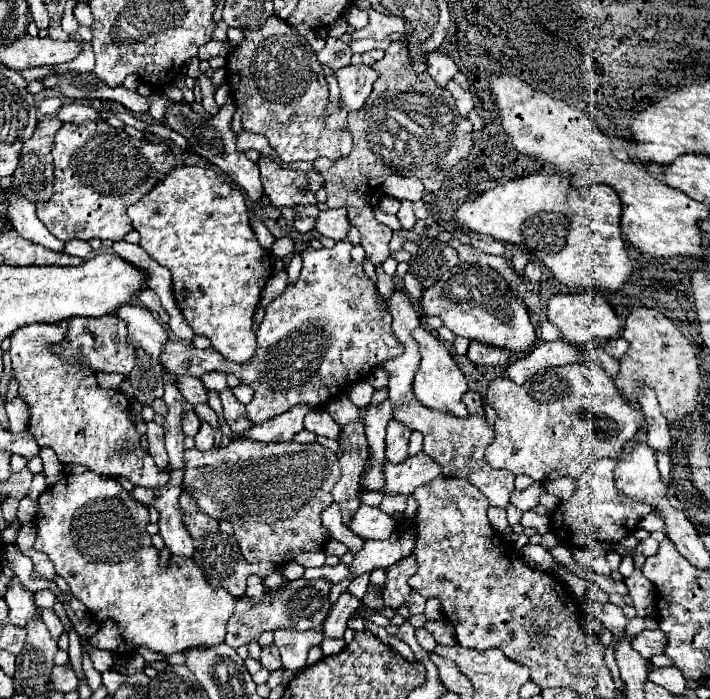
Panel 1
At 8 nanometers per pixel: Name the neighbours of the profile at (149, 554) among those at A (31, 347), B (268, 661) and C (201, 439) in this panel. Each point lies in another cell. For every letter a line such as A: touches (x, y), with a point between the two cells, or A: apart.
A: touches (102, 475)
B: apart
C: apart

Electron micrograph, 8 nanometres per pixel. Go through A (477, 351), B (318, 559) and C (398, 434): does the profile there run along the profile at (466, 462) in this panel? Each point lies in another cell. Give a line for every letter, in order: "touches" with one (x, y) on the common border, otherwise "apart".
A: apart
B: apart
C: touches (403, 423)

